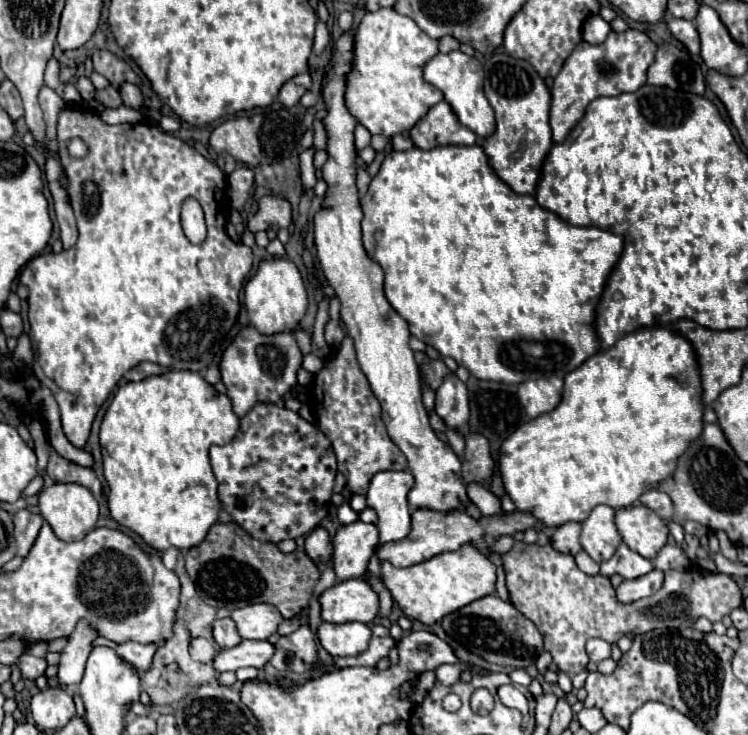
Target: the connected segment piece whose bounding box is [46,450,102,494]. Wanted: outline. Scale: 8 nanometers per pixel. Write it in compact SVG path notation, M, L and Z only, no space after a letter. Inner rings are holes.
M52 450L52 456L50 456L50 462L48 462L46 470L48 470L48 476L54 482L76 482L76 484L82 484L82 486L90 488L94 494L102 492L100 480L96 478L92 468L70 464L66 458L58 456L56 450Z

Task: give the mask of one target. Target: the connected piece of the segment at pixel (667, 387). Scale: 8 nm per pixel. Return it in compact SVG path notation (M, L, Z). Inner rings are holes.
M666 328L638 330L638 332L630 332L630 334L622 336L610 350L590 356L582 366L578 366L576 370L572 370L564 378L562 400L552 412L540 414L538 418L524 422L522 426L518 426L516 432L512 432L502 442L500 452L498 452L498 470L500 470L506 494L516 504L516 510L532 514L544 526L562 526L566 522L584 522L588 518L590 510L598 504L606 504L614 510L632 506L646 490L656 488L660 480L664 480L666 476L670 476L674 472L678 454L682 454L682 450L686 450L686 446L694 438L698 438L698 434L702 432L702 410L704 410L704 406L700 402L700 394L702 394L702 388L700 388L698 364L696 364L696 358L694 358L694 350L692 350L690 342L686 342L686 338L682 338L680 334L676 334L672 330L666 330Z

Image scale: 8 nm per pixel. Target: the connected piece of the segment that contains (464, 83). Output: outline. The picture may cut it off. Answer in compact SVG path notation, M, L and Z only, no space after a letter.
M452 50L448 54L438 52L424 66L424 80L430 82L432 86L436 86L438 90L442 90L444 100L452 106L458 120L466 128L474 130L480 138L486 138L486 134L494 132L494 110L486 102L486 96L482 90L482 64L476 58L466 56L460 50Z

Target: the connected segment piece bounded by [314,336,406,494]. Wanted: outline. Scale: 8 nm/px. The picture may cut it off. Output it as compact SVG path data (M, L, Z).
M348 336L336 356L332 356L330 364L314 376L314 414L318 428L332 440L338 470L346 478L346 490L350 494L366 494L366 486L376 472L406 468L406 458L386 432L380 416L380 402L356 362L354 344Z

